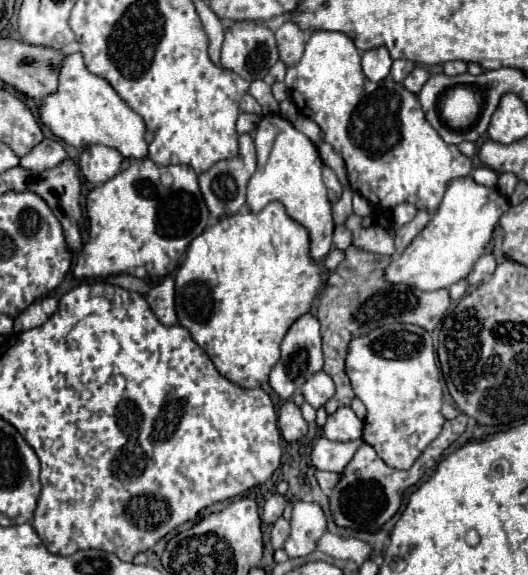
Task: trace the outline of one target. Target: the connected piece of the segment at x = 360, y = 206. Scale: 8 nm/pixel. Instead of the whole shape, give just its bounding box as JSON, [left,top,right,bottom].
[352,192,372,216]

